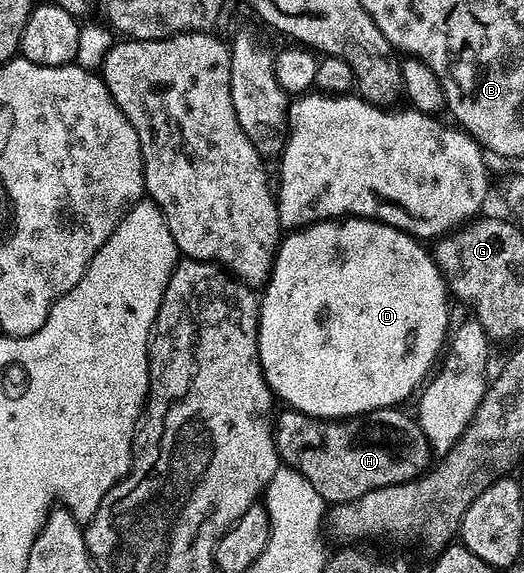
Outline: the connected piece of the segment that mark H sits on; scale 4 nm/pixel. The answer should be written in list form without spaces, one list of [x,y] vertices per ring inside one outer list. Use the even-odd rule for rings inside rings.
[[[289,407],[283,408],[274,419],[274,442],[281,464],[300,471],[300,475],[304,475],[304,479],[308,479],[308,483],[312,483],[312,487],[316,487],[316,491],[320,491],[320,495],[328,503],[355,501],[360,495],[373,489],[411,481],[427,468],[426,460],[432,457],[432,450],[417,420],[411,414],[409,417],[408,414],[401,413],[402,411],[398,407],[377,409],[371,413],[363,413],[361,417],[336,422],[309,417]]]

